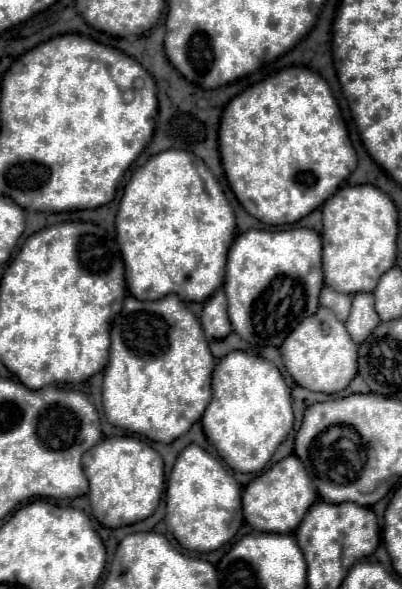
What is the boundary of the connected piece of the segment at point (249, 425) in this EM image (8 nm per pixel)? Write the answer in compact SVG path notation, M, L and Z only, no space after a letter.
M232 351L218 361L212 373L212 401L202 415L202 427L212 447L234 471L240 473L262 471L270 461L272 453L276 451L276 447L290 433L292 423L294 423L294 413L292 413L290 389L274 363L266 361L260 355L252 355L244 351Z

